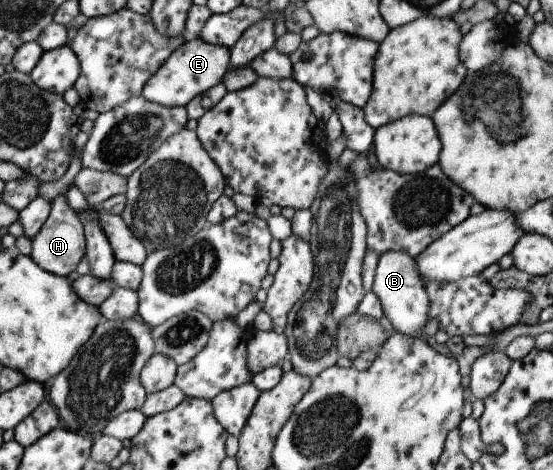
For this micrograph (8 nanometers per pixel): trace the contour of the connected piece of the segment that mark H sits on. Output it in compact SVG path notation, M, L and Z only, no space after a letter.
M65 196L50 201L50 212L41 229L31 238L30 258L41 268L53 275L65 276L75 270L81 261L86 246L82 225L77 213L69 207Z

